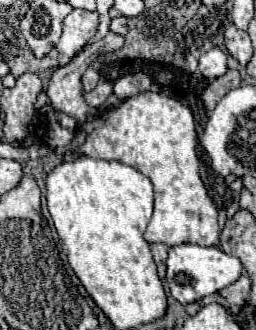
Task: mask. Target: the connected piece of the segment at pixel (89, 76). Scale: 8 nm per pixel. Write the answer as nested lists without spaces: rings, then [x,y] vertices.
[[[88,68],[86,72],[84,72],[84,76],[82,76],[82,84],[84,84],[84,92],[90,92],[96,84],[98,84],[98,80],[100,80],[100,74],[94,70],[94,68]]]

